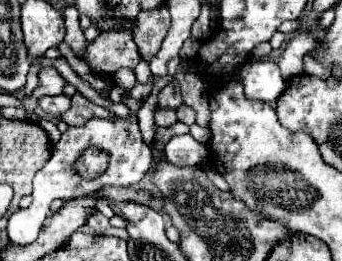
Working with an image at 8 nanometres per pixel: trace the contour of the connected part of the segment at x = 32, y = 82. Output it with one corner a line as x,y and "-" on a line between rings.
34,62
30,67
30,70
27,75
27,82
24,88
26,97
31,96
32,91
38,86
38,73
40,71
39,64

